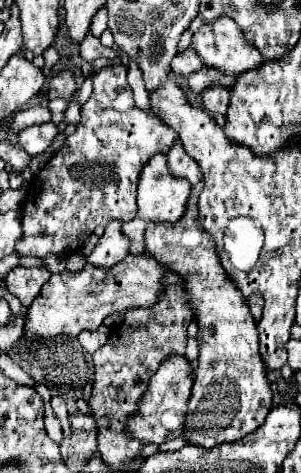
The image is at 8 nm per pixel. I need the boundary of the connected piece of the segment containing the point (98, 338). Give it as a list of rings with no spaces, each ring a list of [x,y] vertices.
[[[101,325],[97,331],[81,331],[79,333],[79,343],[81,343],[81,347],[85,349],[85,351],[89,351],[89,353],[93,353],[93,351],[97,351],[99,347],[103,347],[105,345],[105,339],[109,337],[109,329],[105,327],[105,325]]]

